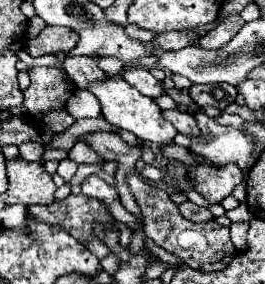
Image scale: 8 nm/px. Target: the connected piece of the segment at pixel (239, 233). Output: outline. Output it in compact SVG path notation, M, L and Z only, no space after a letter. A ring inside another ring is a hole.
M231 223L231 239L233 239L233 245L237 247L237 251L245 249L248 231L249 223Z

